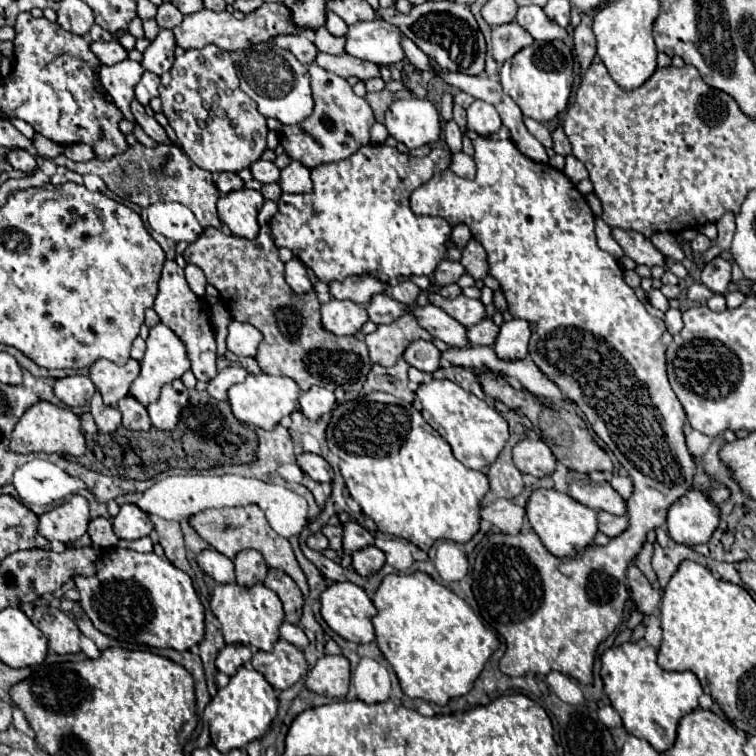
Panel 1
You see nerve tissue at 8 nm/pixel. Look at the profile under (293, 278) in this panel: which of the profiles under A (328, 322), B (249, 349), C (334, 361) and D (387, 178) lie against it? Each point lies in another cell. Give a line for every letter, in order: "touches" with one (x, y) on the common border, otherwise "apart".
A: apart
B: apart
C: touches (290, 285)
D: touches (300, 260)

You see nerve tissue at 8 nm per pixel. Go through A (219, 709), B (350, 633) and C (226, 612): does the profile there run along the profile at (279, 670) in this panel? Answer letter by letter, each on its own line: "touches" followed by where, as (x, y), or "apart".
A: touches (262, 676)
B: apart
C: touches (267, 651)

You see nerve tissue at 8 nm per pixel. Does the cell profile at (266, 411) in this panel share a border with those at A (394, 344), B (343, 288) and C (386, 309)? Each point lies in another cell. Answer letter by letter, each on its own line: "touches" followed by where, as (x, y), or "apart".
A: apart
B: apart
C: apart

